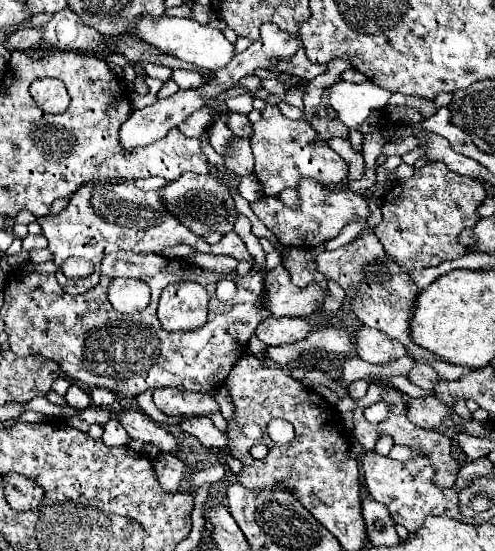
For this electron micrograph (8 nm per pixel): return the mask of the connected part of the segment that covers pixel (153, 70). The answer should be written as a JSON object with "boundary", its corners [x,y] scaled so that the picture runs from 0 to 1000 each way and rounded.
{"boundary":[[[287,114],[287,118],[291,118],[291,125],[295,125],[295,132],[299,132],[303,140],[315,140],[315,143],[323,143],[323,147],[339,147],[339,143],[343,143],[343,132],[347,132],[347,125],[311,122],[311,118],[299,118],[299,114]]]}

